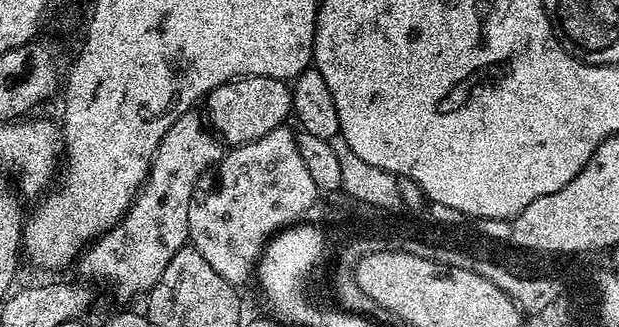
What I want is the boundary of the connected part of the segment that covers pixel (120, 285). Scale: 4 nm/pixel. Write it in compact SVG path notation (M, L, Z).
M198 113L182 114L177 124L165 132L147 179L127 209L127 215L112 230L99 235L77 259L80 272L92 278L87 280L108 282L119 298L146 295L160 280L169 260L182 246L188 245L189 208L197 180L218 166L225 153L224 143L209 129L204 115Z

